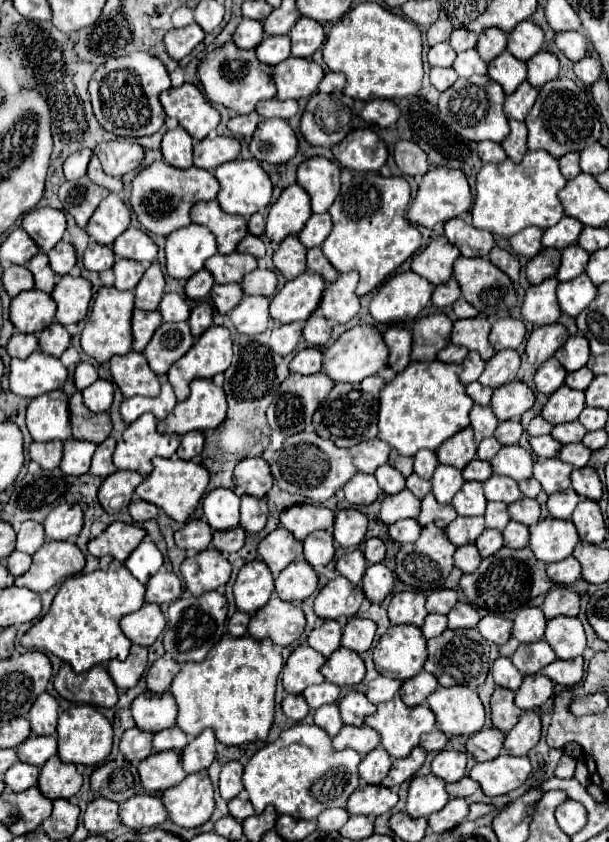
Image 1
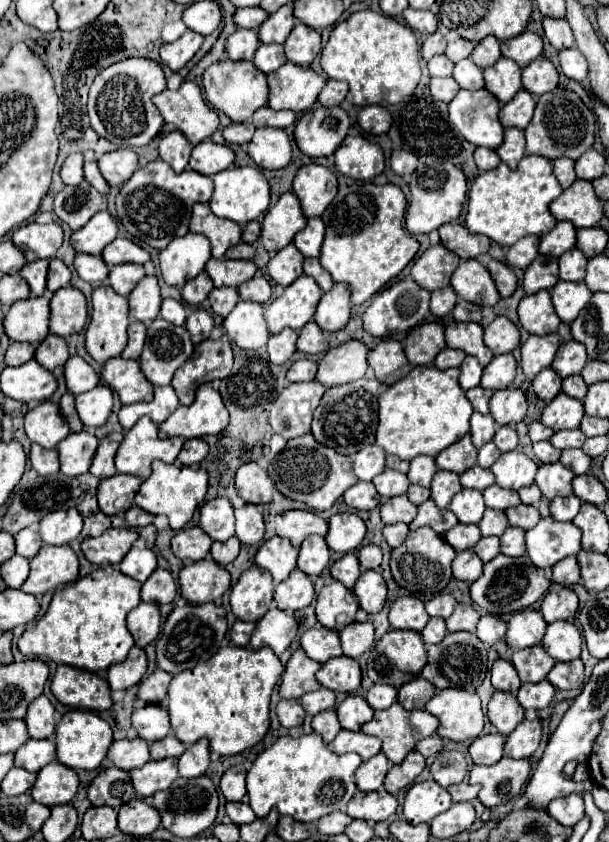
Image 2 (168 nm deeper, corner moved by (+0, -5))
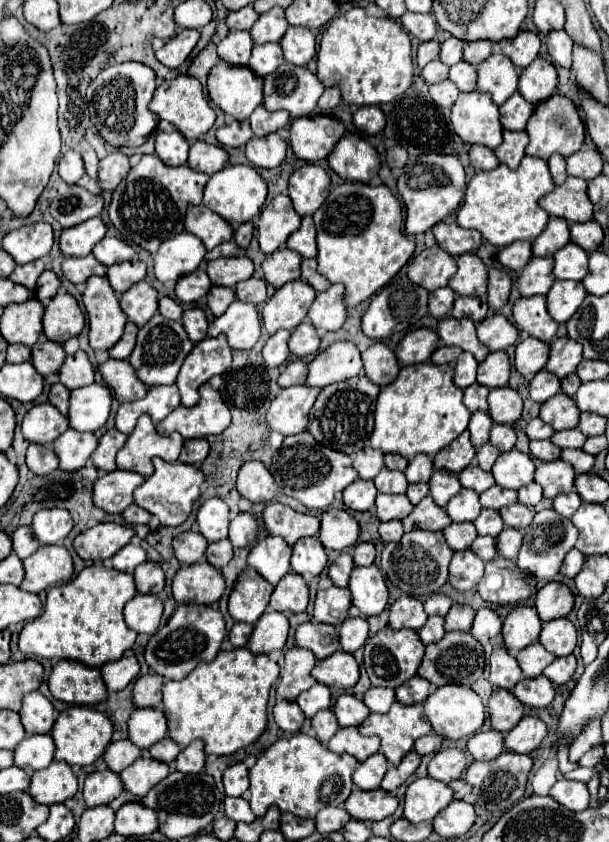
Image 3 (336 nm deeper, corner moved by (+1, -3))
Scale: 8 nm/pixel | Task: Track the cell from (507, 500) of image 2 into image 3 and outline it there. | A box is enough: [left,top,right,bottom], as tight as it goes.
[481,485,517,509]

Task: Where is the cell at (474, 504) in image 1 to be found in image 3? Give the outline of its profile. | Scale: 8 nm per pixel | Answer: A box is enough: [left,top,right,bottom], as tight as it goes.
[447,489,481,521]

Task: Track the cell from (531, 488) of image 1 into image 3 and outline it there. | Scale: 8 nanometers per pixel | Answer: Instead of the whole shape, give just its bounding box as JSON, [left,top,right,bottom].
[519,483,543,507]

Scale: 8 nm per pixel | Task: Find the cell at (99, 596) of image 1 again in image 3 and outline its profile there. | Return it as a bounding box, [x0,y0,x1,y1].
[19,565,137,667]

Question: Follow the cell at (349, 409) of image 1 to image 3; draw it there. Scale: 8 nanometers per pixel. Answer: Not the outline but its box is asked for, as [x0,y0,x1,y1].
[307,377,379,453]

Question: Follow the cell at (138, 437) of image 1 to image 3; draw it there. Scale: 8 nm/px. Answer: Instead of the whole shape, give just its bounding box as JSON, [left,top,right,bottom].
[117,415,183,477]

